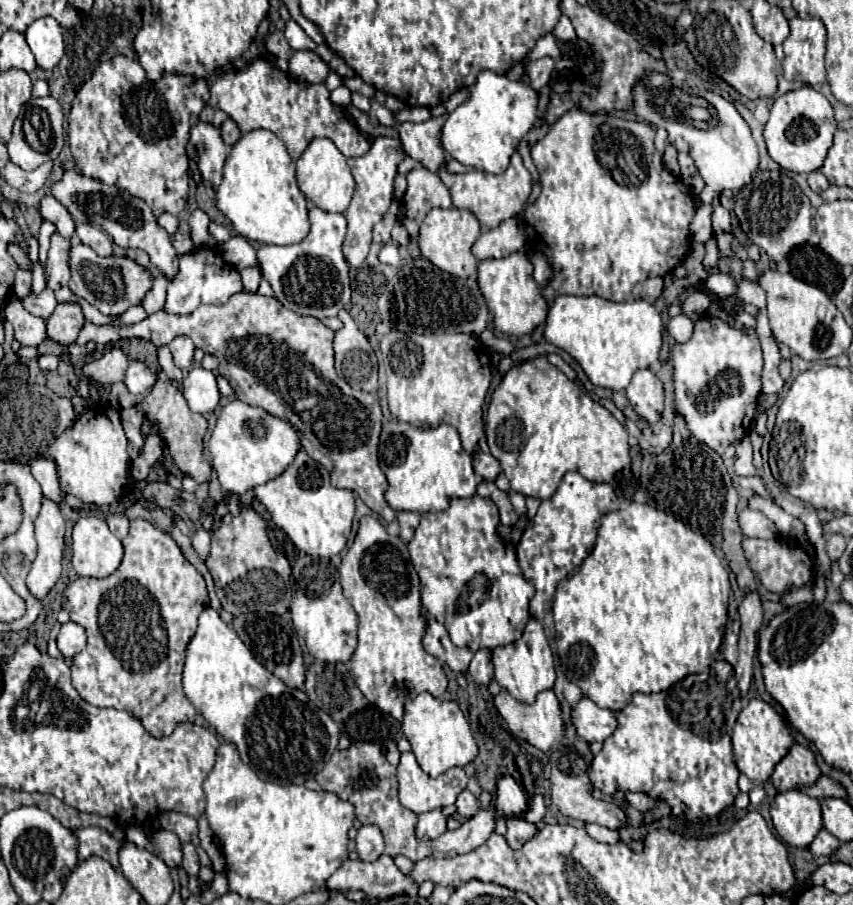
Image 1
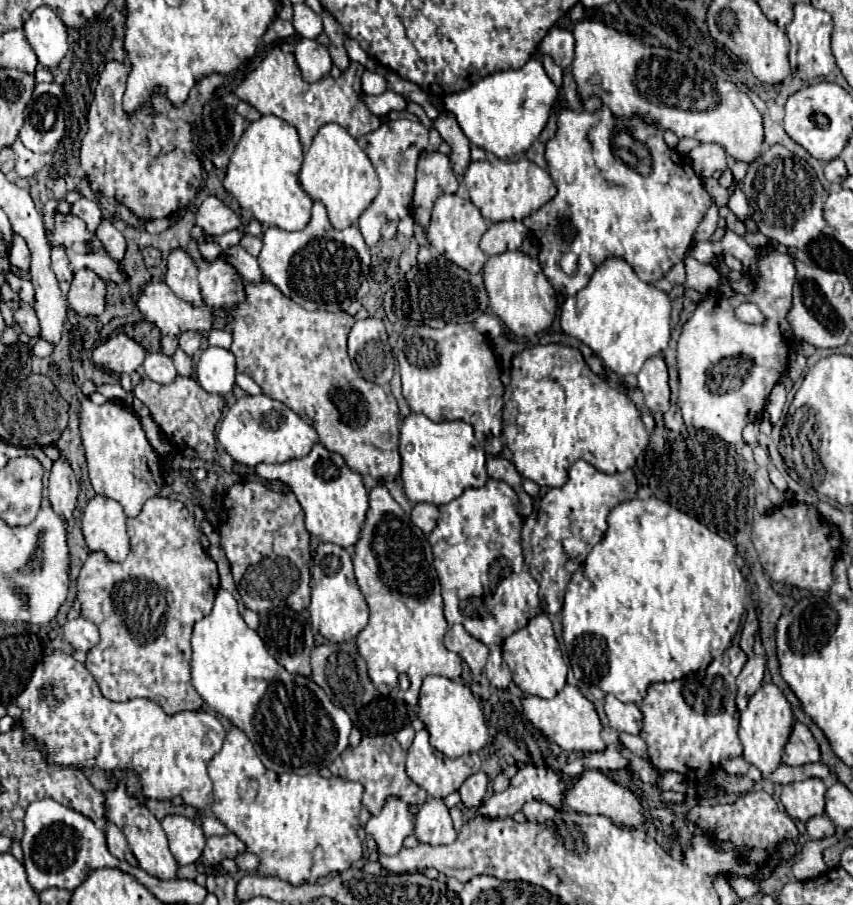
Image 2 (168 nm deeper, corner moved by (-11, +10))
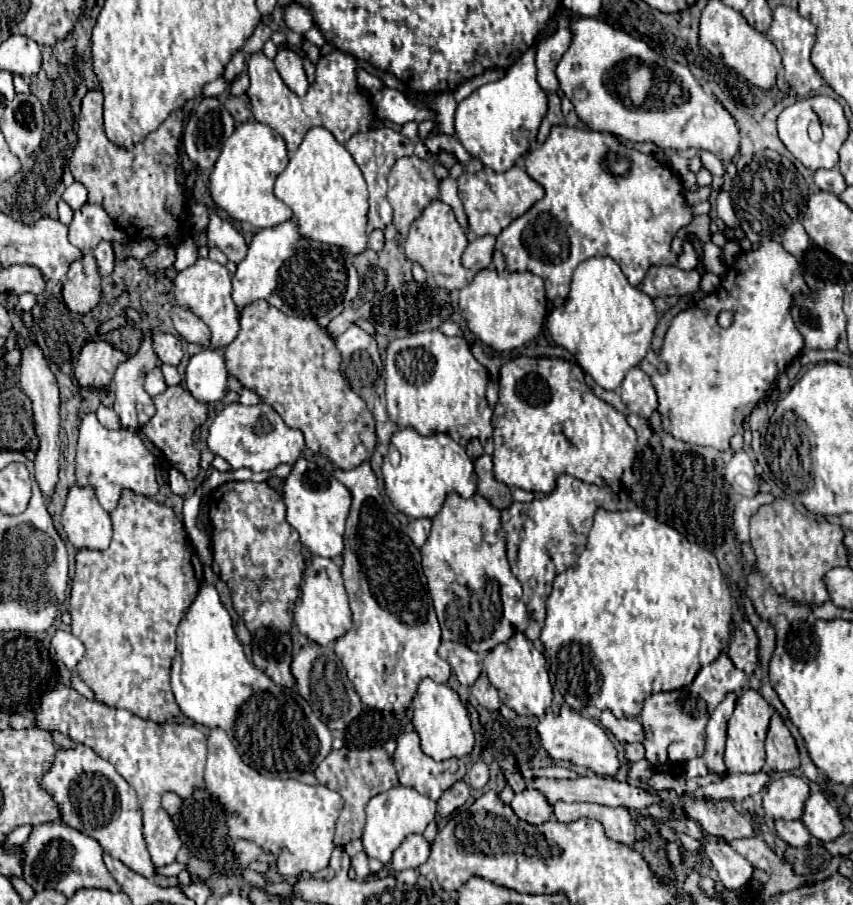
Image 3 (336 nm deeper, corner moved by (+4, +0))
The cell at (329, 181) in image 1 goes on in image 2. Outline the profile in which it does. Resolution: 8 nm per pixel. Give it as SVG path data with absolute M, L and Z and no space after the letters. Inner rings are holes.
M339 124L321 126L317 136L313 138L313 144L309 146L309 152L305 154L299 182L313 200L325 204L333 228L347 228L357 222L361 212L373 202L379 192L379 178L373 164L359 148L359 144Z

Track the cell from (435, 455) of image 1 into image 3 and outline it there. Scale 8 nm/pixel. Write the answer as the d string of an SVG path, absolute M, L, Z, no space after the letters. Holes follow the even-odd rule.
M402 428L392 436L387 456L384 456L382 476L392 504L412 518L434 518L450 492L470 498L478 484L474 462L464 446L456 444L448 434L424 438L414 428Z

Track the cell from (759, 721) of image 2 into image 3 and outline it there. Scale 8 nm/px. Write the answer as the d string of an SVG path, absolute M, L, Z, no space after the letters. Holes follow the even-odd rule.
M746 690L742 696L736 700L736 708L732 718L728 720L728 738L726 738L726 768L728 774L754 774L760 772L764 766L764 738L768 732L768 722L772 716L770 704L762 698L760 692L756 690Z

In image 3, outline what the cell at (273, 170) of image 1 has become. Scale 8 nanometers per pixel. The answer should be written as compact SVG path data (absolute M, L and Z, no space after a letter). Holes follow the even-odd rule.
M248 120L232 132L226 140L212 172L210 172L210 194L218 208L226 210L230 218L250 224L254 230L272 228L292 218L292 210L280 202L272 188L278 174L288 164L288 152L282 136L258 120Z

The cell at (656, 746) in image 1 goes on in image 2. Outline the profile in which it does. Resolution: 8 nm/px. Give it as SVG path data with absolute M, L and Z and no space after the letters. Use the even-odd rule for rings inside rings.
M679 680L659 682L647 688L647 696L641 704L643 726L639 730L639 738L645 740L649 762L657 768L659 774L679 772L685 778L697 778L699 782L703 782L703 778L707 778L711 770L721 768L723 760L739 758L743 754L737 738L739 720L729 712L713 716L695 712L683 700L681 688L683 684Z

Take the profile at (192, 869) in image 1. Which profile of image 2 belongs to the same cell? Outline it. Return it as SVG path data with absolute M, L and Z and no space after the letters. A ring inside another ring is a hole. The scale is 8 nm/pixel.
M209 836L207 846L199 858L199 864L203 866L215 866L223 858L235 858L239 852L245 852L245 844L235 836Z

